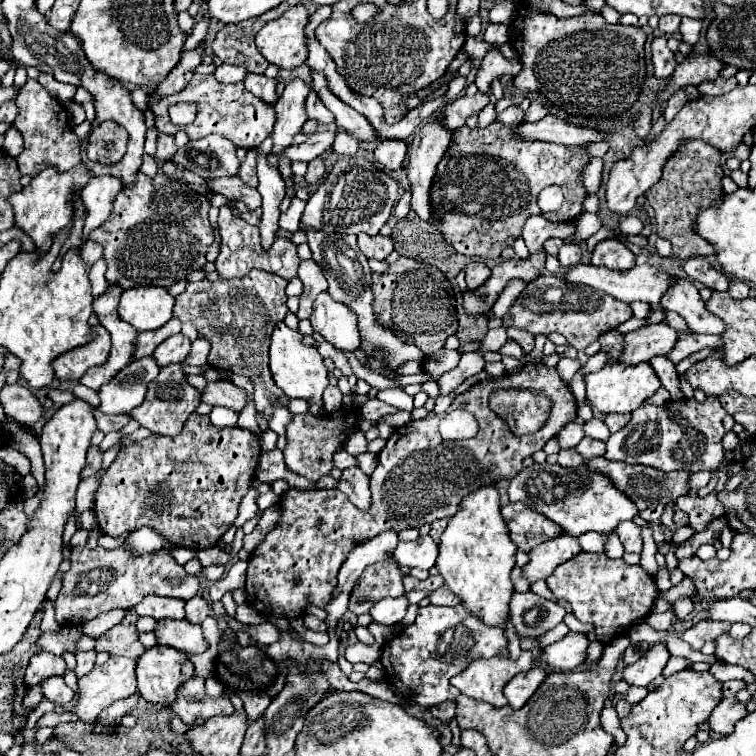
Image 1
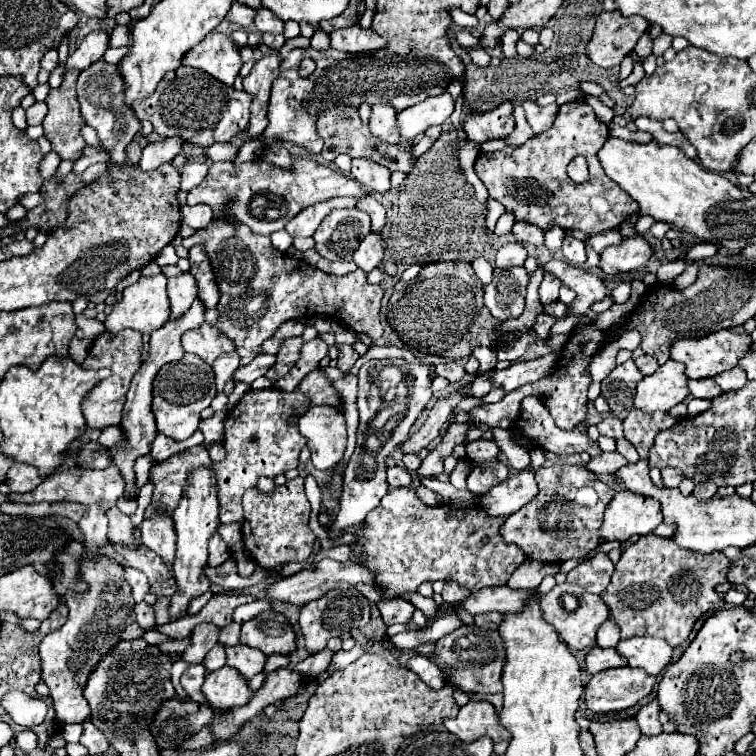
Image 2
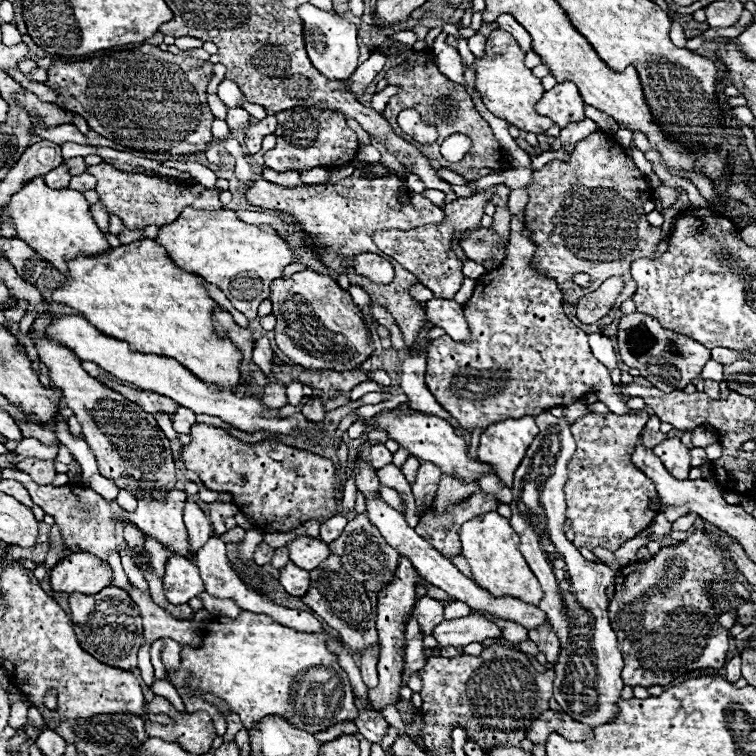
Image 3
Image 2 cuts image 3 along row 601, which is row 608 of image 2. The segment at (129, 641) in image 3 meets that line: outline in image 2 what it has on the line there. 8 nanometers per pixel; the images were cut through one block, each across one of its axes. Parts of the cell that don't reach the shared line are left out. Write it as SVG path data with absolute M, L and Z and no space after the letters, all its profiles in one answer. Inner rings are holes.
M84 558L82 578L86 578L90 590L84 594L84 598L66 594L64 600L70 608L68 622L60 630L50 632L40 644L42 680L50 688L56 720L62 724L84 722L90 718L90 706L82 698L82 686L86 684L86 678L96 666L98 658L116 646L118 640L130 640L144 634L144 630L134 620L134 600L130 598L130 586L126 586L126 580L122 578L120 564L110 558L102 558L96 564Z

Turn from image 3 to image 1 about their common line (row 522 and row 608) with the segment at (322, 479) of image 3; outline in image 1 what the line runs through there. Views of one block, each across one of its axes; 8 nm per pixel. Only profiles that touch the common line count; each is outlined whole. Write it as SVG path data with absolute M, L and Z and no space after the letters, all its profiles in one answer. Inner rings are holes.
M526 362L518 372L504 374L494 380L480 380L478 384L472 386L466 394L458 396L452 406L464 408L474 414L474 418L480 424L480 430L474 438L470 440L460 440L460 442L446 442L442 440L438 432L438 422L440 414L428 414L422 420L410 420L408 424L396 428L392 436L388 438L384 450L378 456L378 468L374 470L370 478L370 490L372 494L372 506L368 512L358 510L352 502L348 502L348 496L340 490L288 490L282 496L280 508L282 508L282 518L278 526L266 536L266 542L254 550L254 554L248 560L248 576L246 576L246 594L248 594L248 604L252 604L258 612L264 616L276 616L276 618L298 618L304 614L304 608L308 604L316 604L318 608L324 608L326 602L330 602L330 594L336 586L336 574L346 560L348 552L356 546L362 544L376 534L384 530L404 530L404 528L420 528L422 524L430 524L438 518L450 518L452 514L458 512L460 502L464 496L476 492L482 486L496 484L498 480L512 480L516 474L522 472L522 460L526 456L532 456L536 450L542 450L546 442L576 418L576 400L574 394L570 392L568 384L558 376L556 368L548 368L542 362ZM498 388L528 388L528 390L542 390L550 394L554 406L550 410L550 418L546 426L534 434L526 436L516 436L506 430L506 424L496 418L496 414L488 406L488 396L490 392Z

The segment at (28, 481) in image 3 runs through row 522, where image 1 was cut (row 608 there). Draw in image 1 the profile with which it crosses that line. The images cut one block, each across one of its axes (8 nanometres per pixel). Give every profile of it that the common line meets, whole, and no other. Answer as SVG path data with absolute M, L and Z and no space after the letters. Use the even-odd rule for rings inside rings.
M74 546L70 570L62 574L62 580L64 584L56 598L56 620L60 626L84 624L98 614L116 608L128 610L150 594L190 600L200 592L200 578L186 574L184 566L180 566L170 552L160 550L148 554L132 554L128 546L118 546L114 550L106 550L100 546Z

